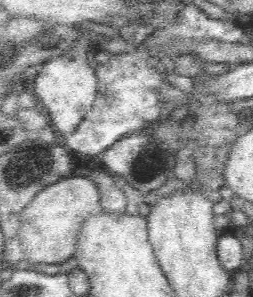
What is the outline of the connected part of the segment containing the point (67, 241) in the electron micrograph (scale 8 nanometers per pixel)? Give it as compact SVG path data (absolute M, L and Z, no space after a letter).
M67 176L42 188L19 215L18 227L24 261L31 266L41 266L61 264L73 257L79 229L99 204L97 185L88 177Z

